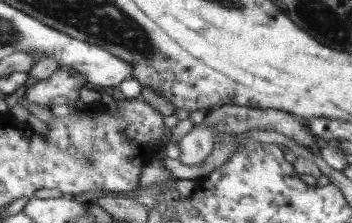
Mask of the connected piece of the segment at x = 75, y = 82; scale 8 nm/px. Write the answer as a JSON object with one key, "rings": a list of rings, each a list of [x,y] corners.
{"rings":[[[60,67],[44,81],[30,82],[25,97],[36,105],[66,105],[71,101],[80,101],[79,90],[86,86],[86,83],[85,75],[69,67]]]}

